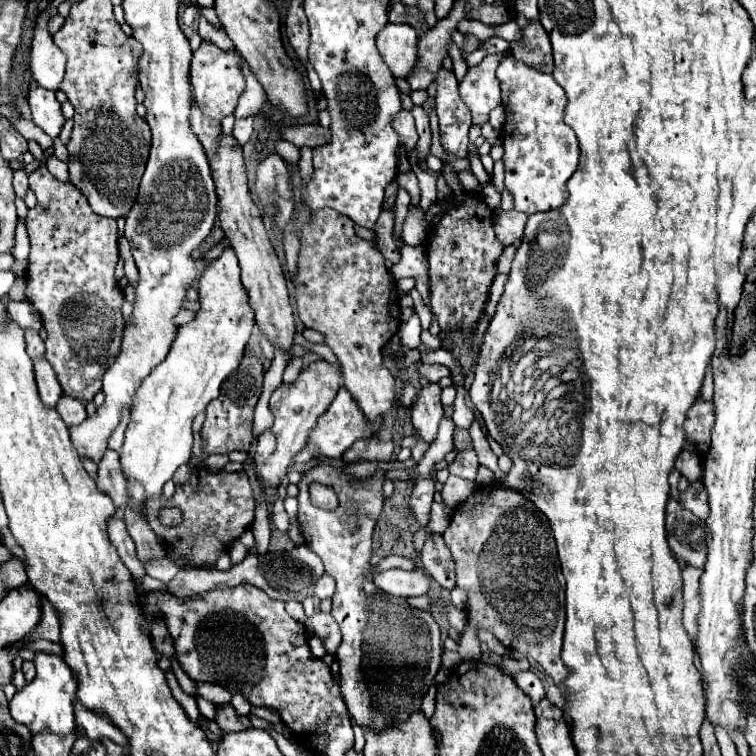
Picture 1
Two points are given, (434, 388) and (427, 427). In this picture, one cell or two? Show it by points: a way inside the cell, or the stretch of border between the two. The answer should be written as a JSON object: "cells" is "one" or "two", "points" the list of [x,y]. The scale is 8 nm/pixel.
{"cells":"one","points":[[431,410],[430,426]]}

